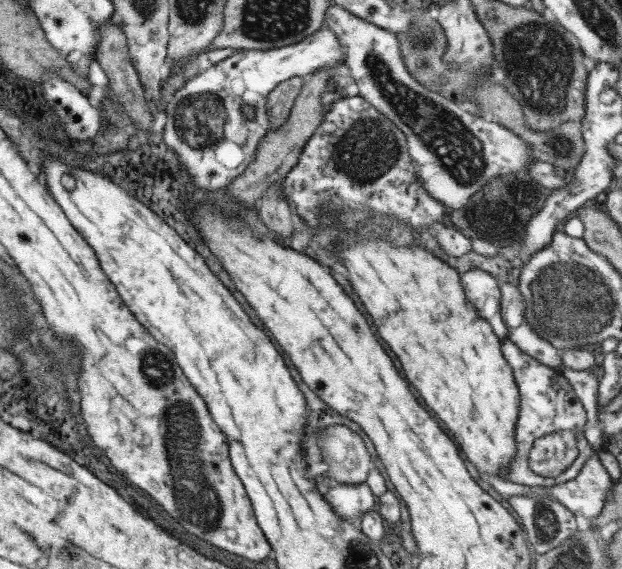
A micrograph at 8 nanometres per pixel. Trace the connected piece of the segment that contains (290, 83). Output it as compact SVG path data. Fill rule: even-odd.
M294 75L282 83L278 83L266 97L266 111L268 111L268 121L270 129L284 125L286 117L290 117L290 109L294 107L296 97L300 95L306 79L300 75Z

